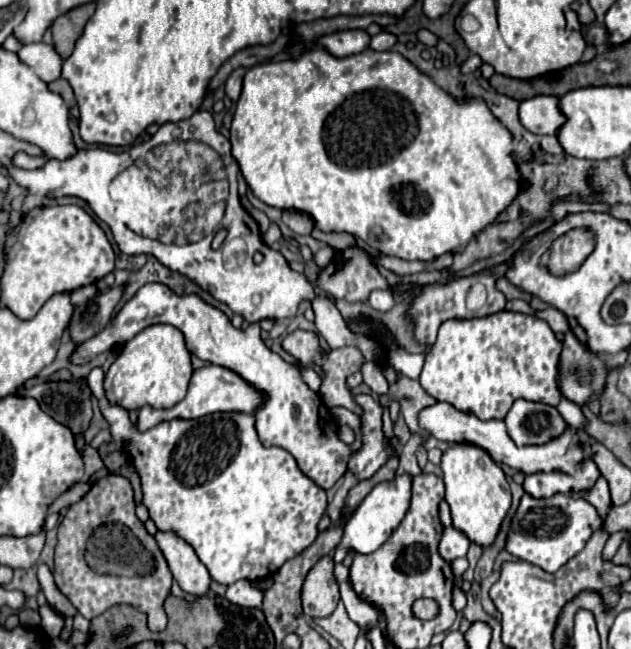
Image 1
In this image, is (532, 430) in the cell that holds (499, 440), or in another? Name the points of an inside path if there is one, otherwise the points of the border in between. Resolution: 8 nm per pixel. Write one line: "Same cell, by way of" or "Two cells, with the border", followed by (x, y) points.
Two cells, with the border (503, 420), (508, 436), (514, 441), (516, 446), (521, 447), (547, 444), (550, 440), (563, 436), (564, 432), (570, 428)

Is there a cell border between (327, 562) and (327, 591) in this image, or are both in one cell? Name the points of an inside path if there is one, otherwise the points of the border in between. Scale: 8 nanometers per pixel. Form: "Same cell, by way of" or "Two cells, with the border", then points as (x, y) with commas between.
Same cell, by way of (326, 591)

